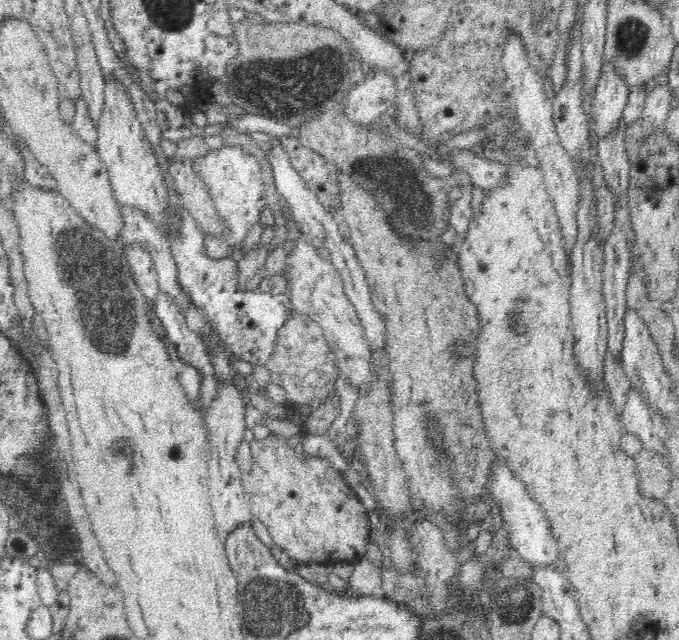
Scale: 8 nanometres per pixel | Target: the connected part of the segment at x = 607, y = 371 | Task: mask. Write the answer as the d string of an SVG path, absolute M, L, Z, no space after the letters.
M607 353L604 359L603 381L607 384L616 413L621 415L632 384L626 376L621 361L618 360L618 357L612 357L610 353Z

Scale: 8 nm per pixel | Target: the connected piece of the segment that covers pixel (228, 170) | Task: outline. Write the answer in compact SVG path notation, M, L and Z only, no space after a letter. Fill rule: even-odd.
M226 144L222 148L210 149L201 157L195 157L193 170L207 186L217 215L227 226L227 233L224 233L220 238L210 238L205 235L206 255L212 259L236 256L237 248L242 247L242 242L250 233L252 226L261 220L260 208L264 208L264 204L266 204L264 202L264 194L266 194L264 183L268 180L266 169L258 164L254 155L247 153L241 147ZM230 154L244 156L244 158L238 158L240 166L230 164Z

